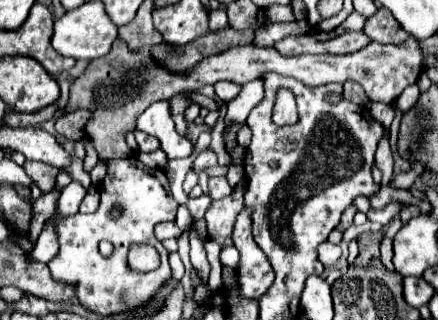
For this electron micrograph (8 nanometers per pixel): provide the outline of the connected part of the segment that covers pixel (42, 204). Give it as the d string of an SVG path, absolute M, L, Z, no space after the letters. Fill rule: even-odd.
M52 191L52 193L46 193L42 195L40 199L34 201L32 205L32 219L30 219L30 229L28 229L28 239L34 243L42 229L44 229L44 223L52 217L54 209L56 209L56 201L58 201L58 193L60 191Z

